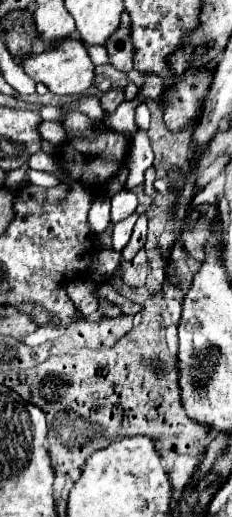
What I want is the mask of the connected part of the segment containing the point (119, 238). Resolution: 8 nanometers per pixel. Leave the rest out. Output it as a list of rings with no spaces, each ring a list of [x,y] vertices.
[[[138,213],[126,217],[124,221],[112,223],[112,247],[114,247],[118,253],[126,247],[126,243],[128,243],[128,239],[130,239],[130,235],[132,235],[132,229],[134,229],[134,223],[136,223],[136,221],[138,221]]]

